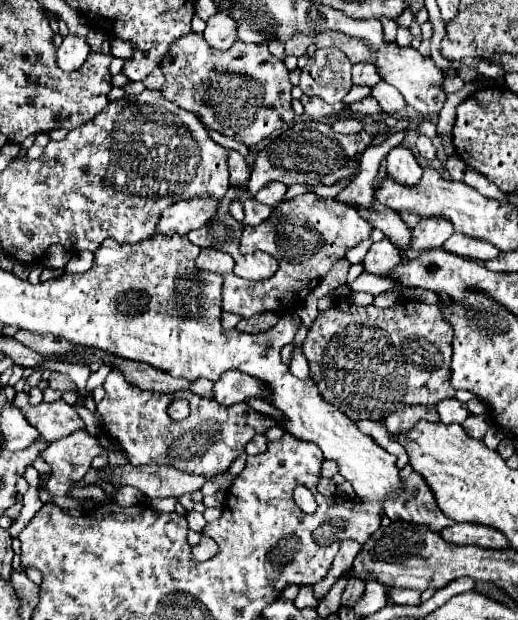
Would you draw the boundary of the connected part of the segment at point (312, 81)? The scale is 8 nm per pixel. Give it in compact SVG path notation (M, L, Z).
M337 47L317 49L301 71L301 91L317 95L327 103L341 103L351 91L351 61Z

